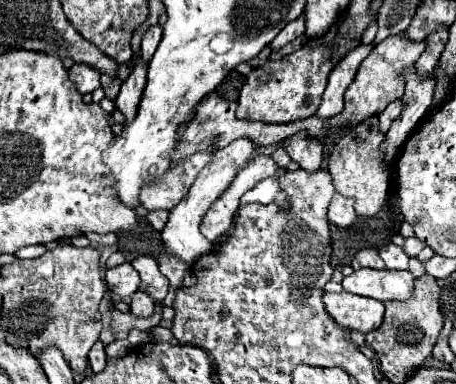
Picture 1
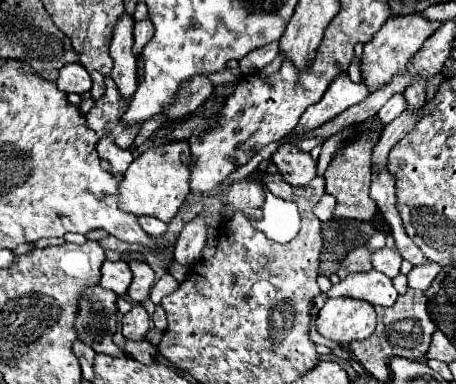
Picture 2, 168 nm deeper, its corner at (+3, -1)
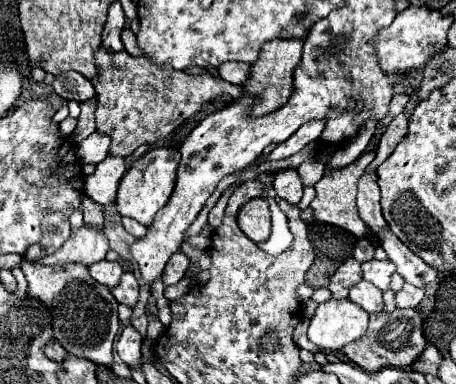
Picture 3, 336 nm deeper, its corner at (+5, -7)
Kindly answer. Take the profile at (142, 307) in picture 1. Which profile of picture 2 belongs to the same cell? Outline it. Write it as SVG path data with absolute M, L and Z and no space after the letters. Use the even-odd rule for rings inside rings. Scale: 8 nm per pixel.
M134 304L134 308L122 320L124 338L126 340L144 340L148 330L150 330L150 318L148 318L146 310L140 304Z

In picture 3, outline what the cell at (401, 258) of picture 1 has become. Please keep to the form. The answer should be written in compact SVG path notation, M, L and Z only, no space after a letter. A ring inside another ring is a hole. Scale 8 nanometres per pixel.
M370 260L362 264L362 274L364 280L372 282L374 286L378 286L380 290L388 290L390 288L390 276L394 274L394 264L390 260Z

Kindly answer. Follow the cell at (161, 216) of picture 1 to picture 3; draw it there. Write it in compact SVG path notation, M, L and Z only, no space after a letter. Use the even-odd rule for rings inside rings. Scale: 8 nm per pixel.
M122 218L122 226L126 228L126 232L130 232L130 234L132 234L132 236L136 236L136 238L146 236L146 232L148 232L148 228L146 228L146 226L138 224L138 222L136 222L136 220L132 220L132 218Z

